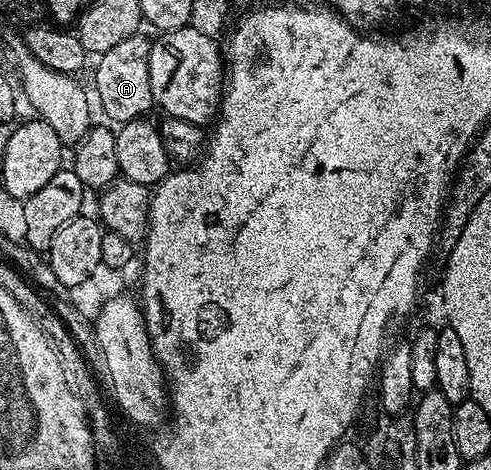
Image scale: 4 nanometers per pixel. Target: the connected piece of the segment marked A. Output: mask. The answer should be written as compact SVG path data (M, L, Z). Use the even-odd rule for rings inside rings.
M138 32L99 55L94 72L94 86L100 104L111 123L132 122L136 118L147 115L146 112L150 108L153 109L155 102L153 92L150 90L151 47L151 39Z

